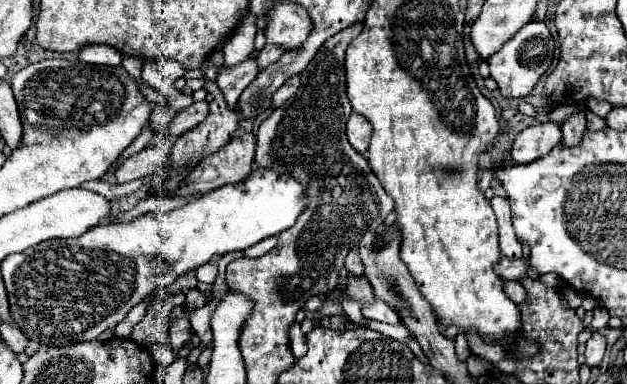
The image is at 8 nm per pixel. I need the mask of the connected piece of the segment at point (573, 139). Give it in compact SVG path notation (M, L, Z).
M580 103L578 109L580 109L580 113L572 115L572 117L566 119L566 123L562 125L562 135L564 135L562 143L564 143L564 145L580 145L580 141L582 141L582 137L584 137L584 133L586 133L586 117L584 117L584 113L582 113L582 111L586 109L586 103Z

